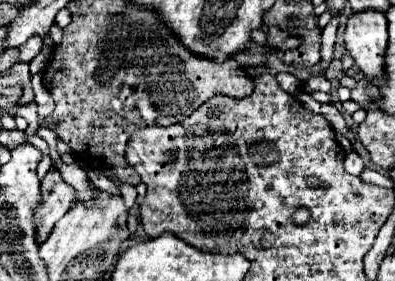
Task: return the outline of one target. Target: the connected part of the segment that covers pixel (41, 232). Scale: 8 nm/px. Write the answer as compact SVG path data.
M51 168L41 180L43 192L43 208L37 212L37 240L47 240L55 222L75 204L77 192L71 184L67 184L59 172L59 168Z

